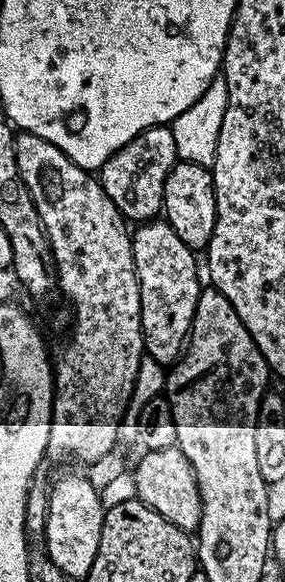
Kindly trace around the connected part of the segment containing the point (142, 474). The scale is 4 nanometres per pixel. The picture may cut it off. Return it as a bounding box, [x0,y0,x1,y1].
[132,447,202,531]

